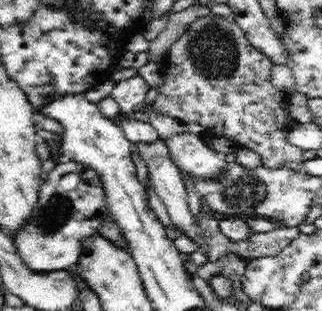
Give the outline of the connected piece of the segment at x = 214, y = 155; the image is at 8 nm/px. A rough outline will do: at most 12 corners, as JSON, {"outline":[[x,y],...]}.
{"outline":[[200,135],[163,141],[178,168],[208,180],[226,164]]}

